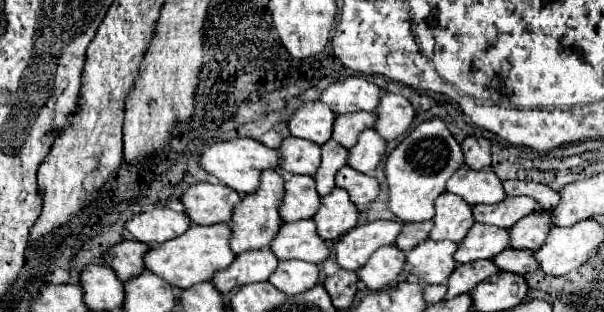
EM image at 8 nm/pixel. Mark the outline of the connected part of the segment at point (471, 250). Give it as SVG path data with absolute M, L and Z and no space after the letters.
M475 224L463 238L459 250L455 252L455 260L457 264L469 264L483 258L495 258L505 248L509 248L509 230Z

